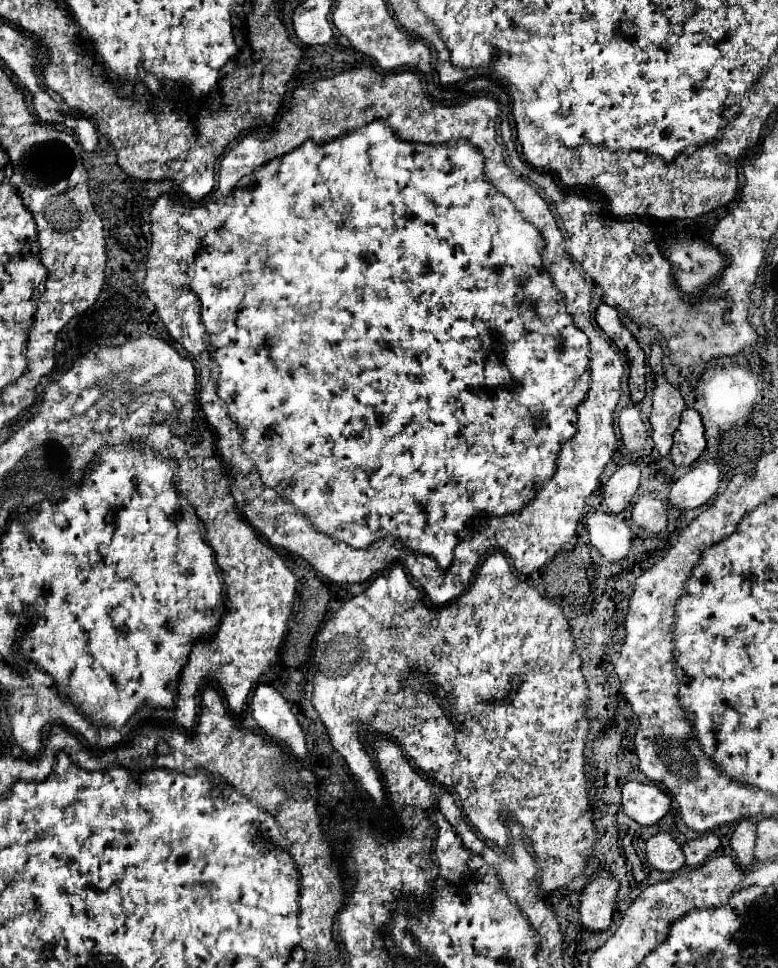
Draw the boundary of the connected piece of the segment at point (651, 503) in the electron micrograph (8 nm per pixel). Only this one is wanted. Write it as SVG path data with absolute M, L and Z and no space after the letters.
M641 495L633 505L631 519L649 533L661 533L667 527L667 503L655 499L655 495Z

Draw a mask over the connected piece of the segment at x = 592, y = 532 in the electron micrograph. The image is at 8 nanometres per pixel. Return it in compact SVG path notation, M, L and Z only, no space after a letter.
M593 513L587 519L591 545L609 561L619 563L629 555L631 529L613 513Z

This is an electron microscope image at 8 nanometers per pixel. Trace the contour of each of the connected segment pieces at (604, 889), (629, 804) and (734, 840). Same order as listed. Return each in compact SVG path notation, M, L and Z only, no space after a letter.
M603 867L597 869L591 883L581 893L581 925L589 931L601 931L611 925L619 883Z
M625 783L623 809L639 825L655 825L671 807L671 797L653 783Z
M743 819L731 835L731 849L737 853L737 863L741 867L749 867L755 863L755 837L757 825L751 819Z

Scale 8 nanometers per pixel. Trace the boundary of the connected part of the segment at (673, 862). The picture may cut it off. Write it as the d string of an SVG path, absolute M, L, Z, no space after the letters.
M657 833L647 841L645 849L647 861L659 871L677 871L685 863L681 847L673 841L669 833Z

